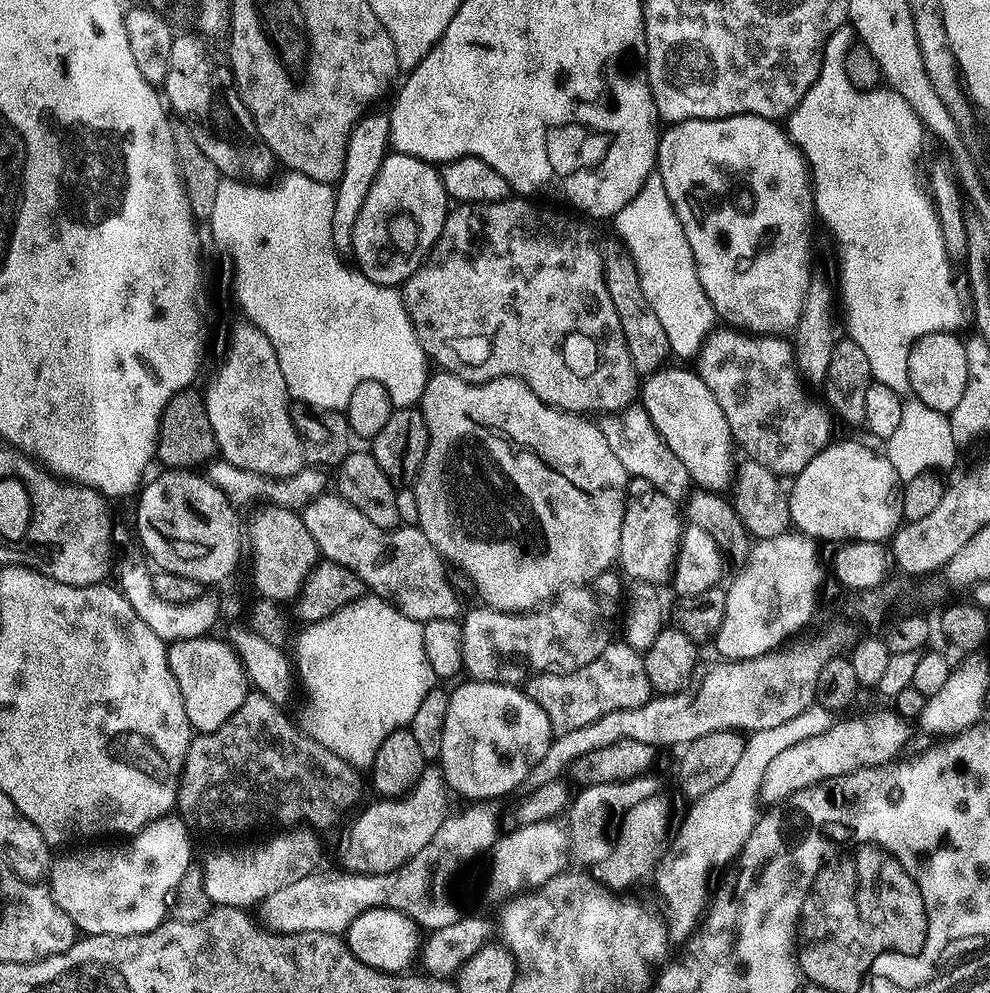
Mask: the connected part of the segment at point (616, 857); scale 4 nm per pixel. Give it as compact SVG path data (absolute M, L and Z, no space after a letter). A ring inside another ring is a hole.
M657 795L651 796L649 799L643 800L640 804L630 809L619 822L620 833L616 836L616 845L614 843L607 849L606 855L600 860L594 868L595 879L599 880L605 888L613 893L620 894L623 888L628 888L631 884L639 882L643 876L651 877L656 871L656 867L660 865L660 859L670 843L670 828L668 832L668 804L664 800L660 800Z

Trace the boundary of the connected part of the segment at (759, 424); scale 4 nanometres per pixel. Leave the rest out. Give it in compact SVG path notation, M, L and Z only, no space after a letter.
M720 326L708 337L704 347L701 349L698 363L700 363L698 371L701 378L706 382L706 386L710 386L710 394L714 394L714 398L718 398L718 406L722 406L722 414L726 414L726 422L732 431L733 441L738 445L739 451L740 448L744 451L743 455L747 459L762 462L762 466L766 466L770 471L779 474L781 477L788 476L787 478L792 478L795 477L797 472L801 472L806 466L806 462L810 462L810 458L814 458L814 454L822 451L833 439L832 424L834 425L834 420L829 411L822 406L821 408L808 408L808 400L804 397L803 390L800 389L802 378L796 370L796 355L792 352L792 345L787 339L779 336L758 336L727 326Z

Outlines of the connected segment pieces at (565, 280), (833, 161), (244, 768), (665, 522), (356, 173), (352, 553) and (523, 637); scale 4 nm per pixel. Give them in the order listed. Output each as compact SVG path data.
M509 198L493 204L460 204L449 211L444 229L436 247L432 249L428 259L420 265L419 270L404 281L402 295L404 305L410 314L410 322L420 339L425 356L431 352L444 352L448 344L444 332L456 332L456 360L439 360L437 369L454 374L472 384L484 384L487 380L497 380L499 376L517 376L542 402L560 409L562 412L577 414L617 414L631 408L638 400L638 373L630 362L630 350L626 346L626 338L622 334L622 322L618 322L618 310L614 310L614 301L610 298L610 290L606 290L604 263L600 257L600 244L592 237L592 232L583 224L583 219L575 215L563 216L560 212L551 212L548 208L539 208L528 198Z
M847 22L838 26L838 30L834 30L834 34L830 34L830 38L824 43L824 57L818 78L814 82L814 86L810 86L810 90L806 90L802 102L798 102L795 110L788 113L786 131L788 137L792 139L792 143L803 152L804 159L808 162L815 215L819 219L821 216L825 220L829 230L834 232L837 242L840 243L842 288L844 290L844 304L848 307L850 318L850 339L858 342L858 346L862 346L862 351L866 353L866 359L870 361L873 381L882 386L890 386L890 390L894 390L903 398L912 395L908 359L913 344L921 340L926 334L960 330L964 320L966 324L966 300L964 296L963 298L960 297L960 292L956 289L956 280L952 277L954 260L947 250L947 243L942 236L942 226L938 222L936 207L933 206L932 197L922 179L922 164L920 168L919 160L920 155L924 152L924 136L926 137L924 122L918 118L918 114L914 114L910 102L906 102L906 98L902 98L902 94L898 94L895 90L861 90L853 86L850 78L846 78L844 53L852 49L855 40L856 31Z
M249 694L242 702L242 706L238 706L238 710L234 710L234 714L230 717L221 728L213 732L202 732L193 735L192 745L186 754L186 762L184 763L184 775L180 785L180 791L176 794L176 808L185 824L204 828L217 828L224 836L244 836L247 832L256 832L259 828L284 828L280 830L296 830L299 824L309 824L312 828L332 828L356 803L360 800L360 795L364 792L364 784L366 788L366 780L353 764L347 764L342 758L338 758L338 754L334 754L326 746L322 746L311 735L308 736L304 732L299 732L294 725L288 721L288 716L284 713L285 709L281 705L275 704L270 698L261 694Z
M646 478L629 479L618 557L619 567L625 577L632 576L628 578L657 586L663 585L663 580L665 583L671 577L682 531L682 512L676 508L679 508L677 501L666 498L666 494L662 494L658 486L646 482Z
M372 112L361 116L359 122L352 128L352 133L346 146L346 162L334 187L334 246L340 244L338 250L344 248L341 256L348 258L348 232L356 234L358 214L362 210L362 202L366 202L366 194L370 194L370 186L382 166L384 157L390 151L388 139L390 138L390 122L384 112Z
M338 494L314 498L302 509L302 515L323 559L354 570L369 593L387 600L406 618L423 622L438 618L454 620L461 615L460 600L448 581L449 565L420 527L397 526L385 530L374 526L362 510L350 506Z
M609 570L598 574L586 584L569 584L568 587L560 589L551 600L531 610L503 612L487 606L472 608L469 612L467 609L463 613L460 626L464 672L473 680L520 686L544 672L578 670L586 666L586 662L594 662L594 658L598 658L598 654L602 654L602 650L606 650L606 646L610 646L617 639L618 625L621 623L625 604L625 581L619 571Z

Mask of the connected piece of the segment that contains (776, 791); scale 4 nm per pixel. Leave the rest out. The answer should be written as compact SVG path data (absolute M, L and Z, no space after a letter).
M890 711L872 716L869 720L837 719L822 734L806 738L806 742L794 742L782 750L770 762L766 778L762 780L760 799L765 805L781 803L803 788L812 788L824 780L849 776L860 768L876 768L879 764L890 764L904 748L908 740L908 728L903 716Z

